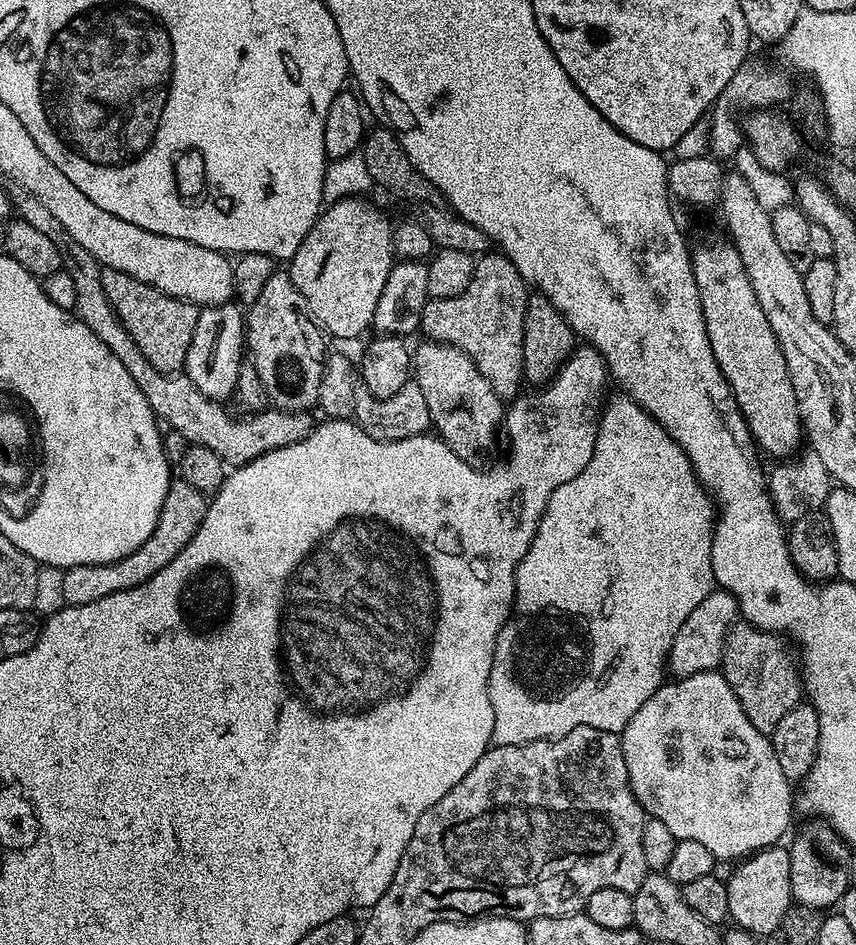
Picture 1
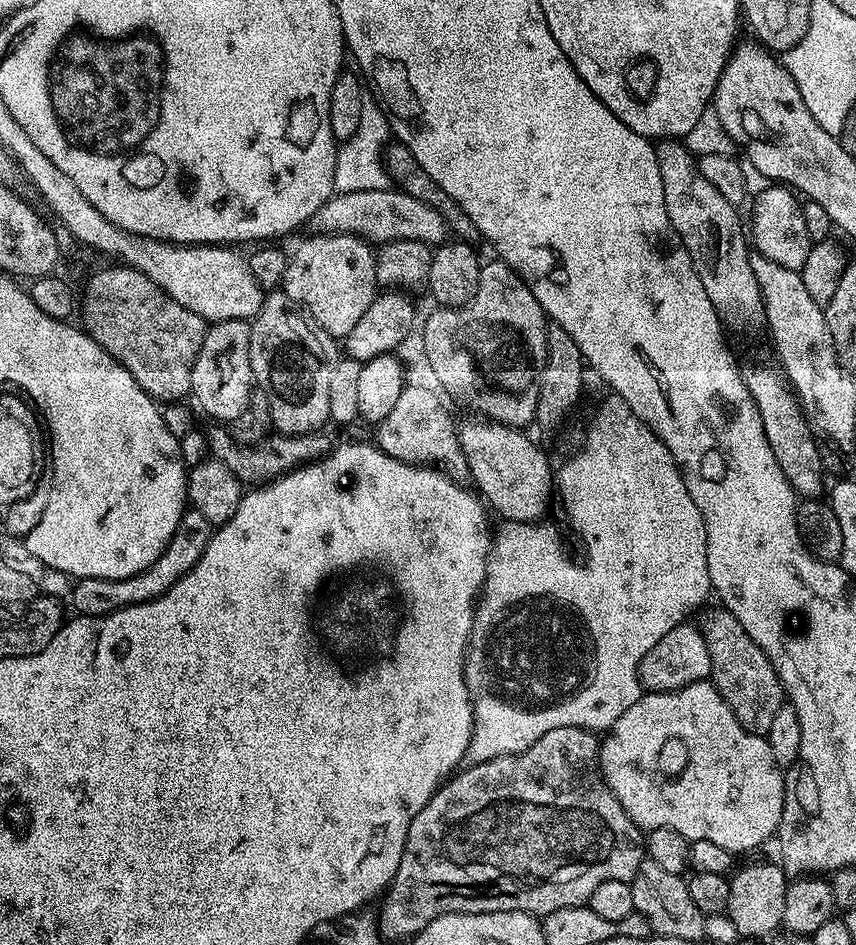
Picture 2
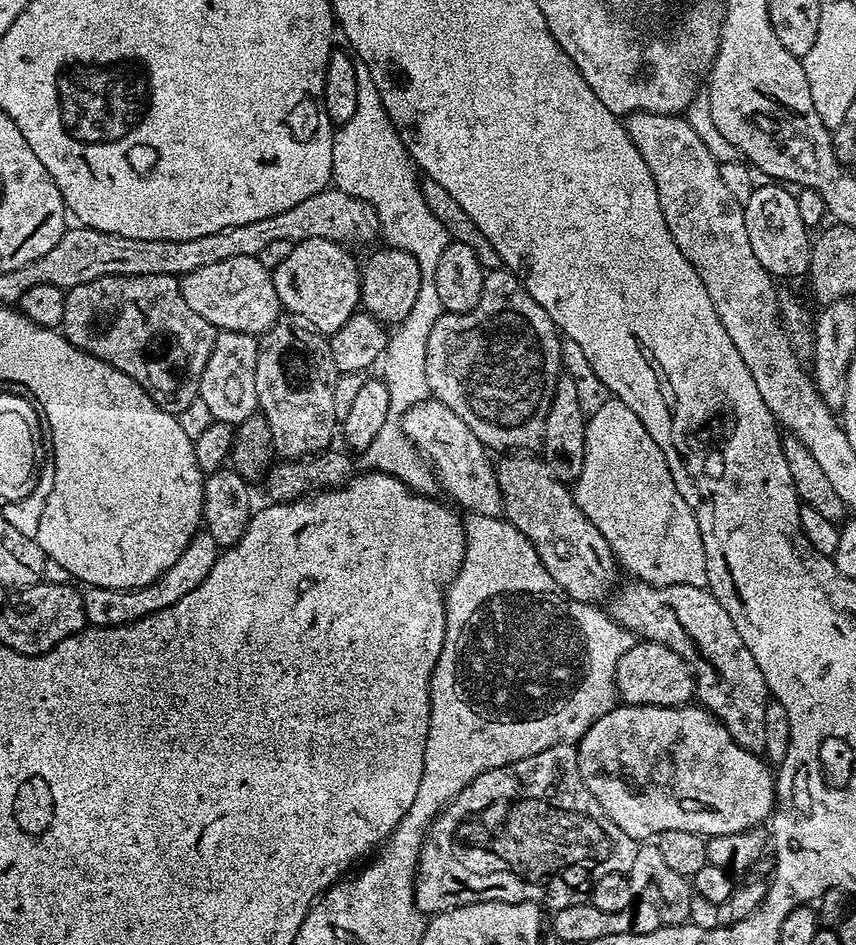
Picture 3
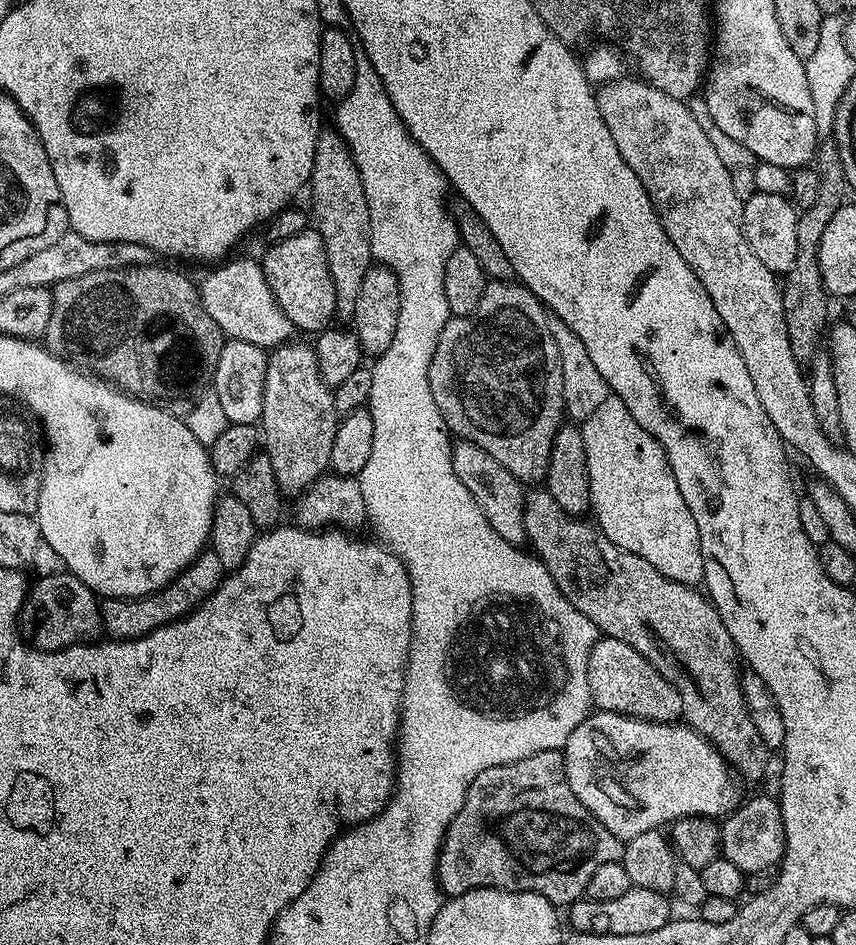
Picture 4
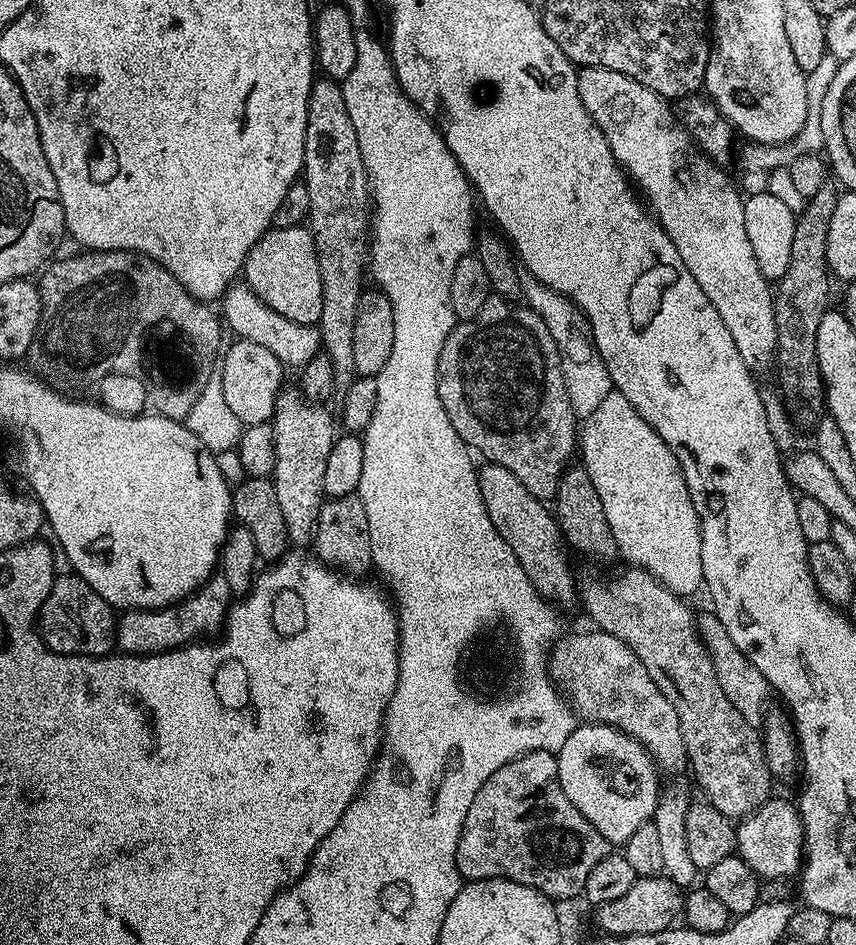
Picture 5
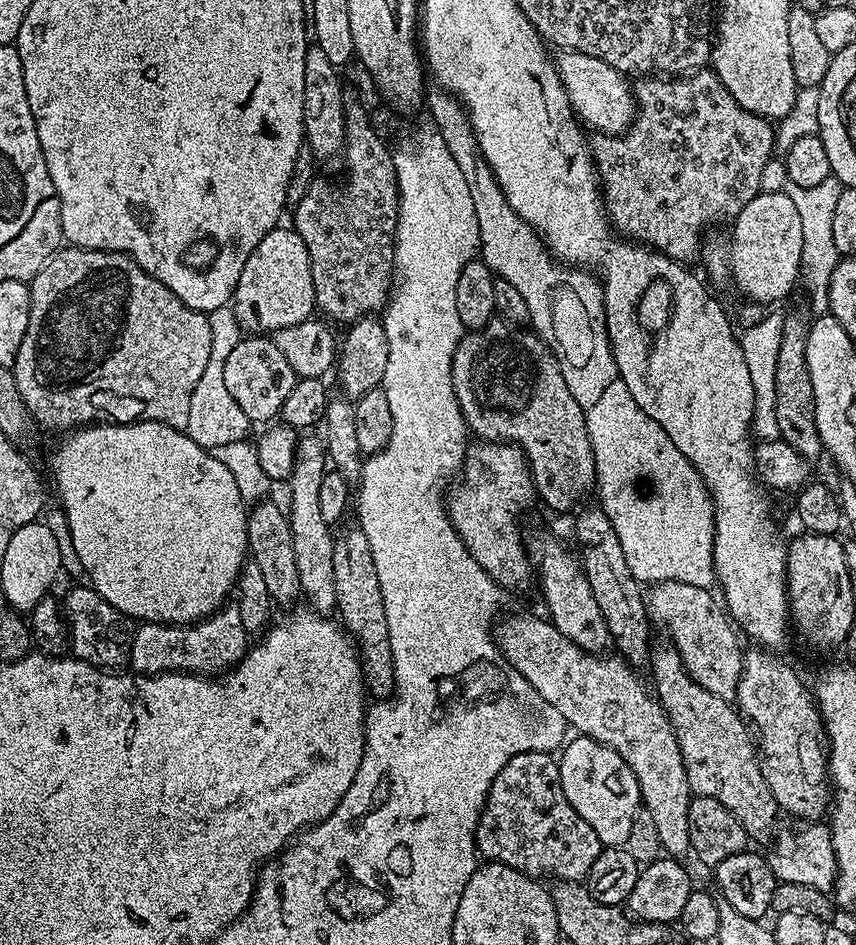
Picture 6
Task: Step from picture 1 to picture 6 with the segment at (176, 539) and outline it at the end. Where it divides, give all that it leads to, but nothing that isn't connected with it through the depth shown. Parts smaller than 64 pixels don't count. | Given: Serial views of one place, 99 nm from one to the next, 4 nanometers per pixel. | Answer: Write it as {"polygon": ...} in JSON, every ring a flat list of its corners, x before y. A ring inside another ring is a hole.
{"polygon":[[228,602,217,612,205,616,203,620,197,620,195,624,141,623,132,639,130,668,136,674,224,674,239,664,249,647,250,633,246,626,242,626,242,614,238,614,235,602]]}

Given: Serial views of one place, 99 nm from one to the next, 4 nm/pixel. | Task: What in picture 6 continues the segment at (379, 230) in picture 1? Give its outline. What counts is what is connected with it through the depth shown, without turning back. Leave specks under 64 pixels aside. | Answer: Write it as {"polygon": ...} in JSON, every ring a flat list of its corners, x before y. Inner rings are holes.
{"polygon":[[284,227,271,228,266,238,254,246,250,258,246,258,246,266,242,266,238,286,232,291,230,305,245,333,274,334,313,319,317,311,314,274,310,270,306,242,302,242,295,227]]}

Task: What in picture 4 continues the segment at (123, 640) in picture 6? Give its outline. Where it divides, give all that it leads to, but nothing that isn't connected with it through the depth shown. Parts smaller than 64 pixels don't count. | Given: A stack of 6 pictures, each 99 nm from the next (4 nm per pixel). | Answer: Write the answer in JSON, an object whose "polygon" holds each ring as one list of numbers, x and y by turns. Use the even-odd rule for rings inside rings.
{"polygon":[[65,570,41,576,29,587,28,597,20,611,18,631,27,643,41,652,56,652,71,644,90,644,101,639,104,623,100,617,100,600,82,582]]}

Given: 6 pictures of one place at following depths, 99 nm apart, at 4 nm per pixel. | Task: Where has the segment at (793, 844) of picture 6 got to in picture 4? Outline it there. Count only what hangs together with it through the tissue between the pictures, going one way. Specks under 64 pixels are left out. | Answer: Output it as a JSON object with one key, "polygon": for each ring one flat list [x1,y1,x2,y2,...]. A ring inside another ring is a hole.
{"polygon":[[775,795,756,796,753,800,747,800,745,799,735,812,730,812,727,816,723,817,720,824,720,850,723,859,734,862,734,866,738,866,738,870,742,870,745,874,775,869,784,858,784,831,782,830,780,801]]}

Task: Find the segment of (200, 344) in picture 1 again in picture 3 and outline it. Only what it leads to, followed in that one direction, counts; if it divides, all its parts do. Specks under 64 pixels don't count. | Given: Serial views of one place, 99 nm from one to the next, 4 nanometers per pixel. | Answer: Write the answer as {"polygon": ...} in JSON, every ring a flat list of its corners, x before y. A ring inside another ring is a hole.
{"polygon":[[217,331,206,370,202,373,199,392,199,397,206,402,213,421,235,426,246,418,257,415,258,386,254,382,254,374,258,366,259,349,255,336,241,332]]}

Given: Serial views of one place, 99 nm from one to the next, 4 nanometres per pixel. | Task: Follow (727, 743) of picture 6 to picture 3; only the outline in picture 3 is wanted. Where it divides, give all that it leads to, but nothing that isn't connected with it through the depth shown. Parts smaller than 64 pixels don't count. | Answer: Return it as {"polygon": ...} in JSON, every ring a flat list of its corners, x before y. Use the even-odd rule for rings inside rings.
{"polygon":[[508,454,501,460,504,461,501,464,499,461,495,469,503,515,534,546,553,585,583,604,606,599,622,572,598,526,576,505,573,489,565,481,554,478,550,466,546,466,539,455],[628,578,613,594,608,608,612,611,613,618,626,631,633,632,636,638,653,640,677,652,692,668,692,676,696,679,695,699,699,707,718,717,722,726,730,730,730,738,734,738,738,746,757,754,763,753,766,746,766,706,770,699,766,678,762,678,758,662,754,662,750,650,746,650,746,642,742,642,742,637,738,635,730,614,726,614,722,602,718,602,718,598,714,598,714,594,709,592,707,587,699,588,685,584,656,586,644,580]]}

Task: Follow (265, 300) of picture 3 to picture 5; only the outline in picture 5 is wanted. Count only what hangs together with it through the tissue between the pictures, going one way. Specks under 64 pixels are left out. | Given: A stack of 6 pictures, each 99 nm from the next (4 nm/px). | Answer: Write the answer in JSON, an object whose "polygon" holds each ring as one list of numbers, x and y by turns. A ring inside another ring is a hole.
{"polygon":[[247,283,233,284,224,293,223,304,223,321,227,327,229,324,236,331,235,335,239,339,258,342,258,346,266,346,266,350,270,350,270,354,274,354,274,358,278,358,281,364,289,369,303,369,304,365,310,362,310,358,321,355,320,329,317,325,299,324,298,322,290,322,290,318,282,318,282,314,278,314,278,310,270,310,270,306,263,304]]}

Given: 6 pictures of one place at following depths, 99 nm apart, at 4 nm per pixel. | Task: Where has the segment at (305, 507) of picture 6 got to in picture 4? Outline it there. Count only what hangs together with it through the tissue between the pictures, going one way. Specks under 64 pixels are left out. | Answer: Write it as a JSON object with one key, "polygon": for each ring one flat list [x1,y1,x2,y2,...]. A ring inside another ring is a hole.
{"polygon":[[311,343,280,344,268,352,266,386,262,394,262,414,258,424,262,429,262,448,274,466,274,478,280,483,281,493,299,494,330,468,330,450,334,450,334,434,338,423,336,398,318,370,316,349]]}

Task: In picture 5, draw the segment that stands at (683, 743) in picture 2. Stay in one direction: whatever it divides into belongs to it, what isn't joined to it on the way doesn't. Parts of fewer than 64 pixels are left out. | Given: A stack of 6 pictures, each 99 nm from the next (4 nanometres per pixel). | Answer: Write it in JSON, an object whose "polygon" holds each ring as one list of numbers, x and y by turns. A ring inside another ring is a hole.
{"polygon":[[581,723,566,738,556,757,558,778,566,798,606,838,609,845,624,846,643,823,651,821,660,801,662,783,651,754,630,734,609,724]]}

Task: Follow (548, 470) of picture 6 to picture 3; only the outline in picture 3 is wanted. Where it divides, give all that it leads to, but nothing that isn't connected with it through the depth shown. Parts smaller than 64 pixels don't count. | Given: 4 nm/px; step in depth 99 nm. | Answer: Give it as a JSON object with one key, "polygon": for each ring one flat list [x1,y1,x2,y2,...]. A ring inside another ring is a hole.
{"polygon":[[507,270,489,271,484,278,482,298,478,298,474,310,445,312,434,322,430,342,426,342,428,391,438,402,450,406,474,430,485,448,497,448,500,454,524,454,539,449,544,442,546,414,550,414,550,402,562,375,561,339,550,314,530,298,516,275]]}

